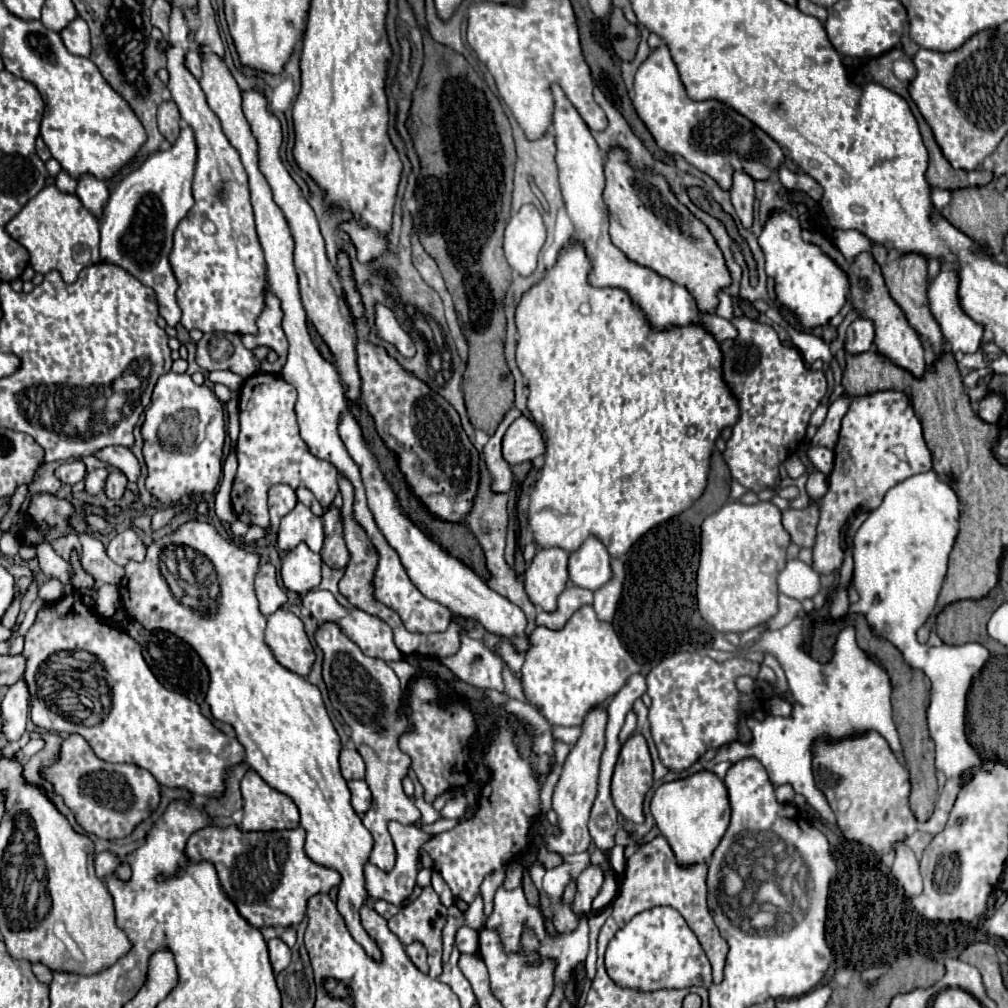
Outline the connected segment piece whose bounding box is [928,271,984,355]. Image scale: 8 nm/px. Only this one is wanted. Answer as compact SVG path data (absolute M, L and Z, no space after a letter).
M940 271L938 277L928 287L930 311L942 329L950 351L956 353L976 353L982 341L984 327L972 321L958 303L958 273Z

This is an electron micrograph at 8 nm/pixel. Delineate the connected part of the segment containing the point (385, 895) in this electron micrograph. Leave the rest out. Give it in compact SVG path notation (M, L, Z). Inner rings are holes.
M392 823L390 825L394 843L396 843L396 867L390 873L384 873L382 869L367 862L364 866L364 879L366 879L366 891L370 897L374 899L384 899L390 901L394 905L400 905L414 889L416 885L416 875L418 875L418 861L420 861L420 847L432 837L430 833L422 831L418 825L400 825L400 823Z

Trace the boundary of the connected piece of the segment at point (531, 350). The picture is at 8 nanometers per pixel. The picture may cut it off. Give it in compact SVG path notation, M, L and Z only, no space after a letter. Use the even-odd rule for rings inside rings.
M566 247L554 269L550 269L544 279L534 285L530 291L522 295L522 301L516 307L516 327L520 333L516 361L522 375L528 381L528 409L534 421L546 433L546 453L544 465L538 481L530 493L530 509L528 523L532 529L534 543L544 547L560 547L568 553L576 551L586 537L598 537L612 557L622 557L646 531L668 521L682 511L686 511L704 491L710 455L714 451L714 441L724 427L732 427L734 419L738 419L738 407L734 407L734 399L730 399L730 391L726 391L726 383L722 383L722 353L720 347L702 327L674 327L670 331L654 331L646 327L646 319L642 319L642 311L634 311L630 299L626 299L624 291L614 289L598 289L586 283L586 275L590 273L590 263L586 263L586 251L582 247Z

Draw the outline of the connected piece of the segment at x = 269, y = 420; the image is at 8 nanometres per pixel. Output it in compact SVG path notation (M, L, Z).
M256 373L248 377L238 391L240 437L236 447L238 473L232 485L232 509L240 521L266 527L268 523L268 489L276 483L306 487L326 509L338 493L338 471L330 461L318 459L302 441L296 413L296 391L280 375Z

